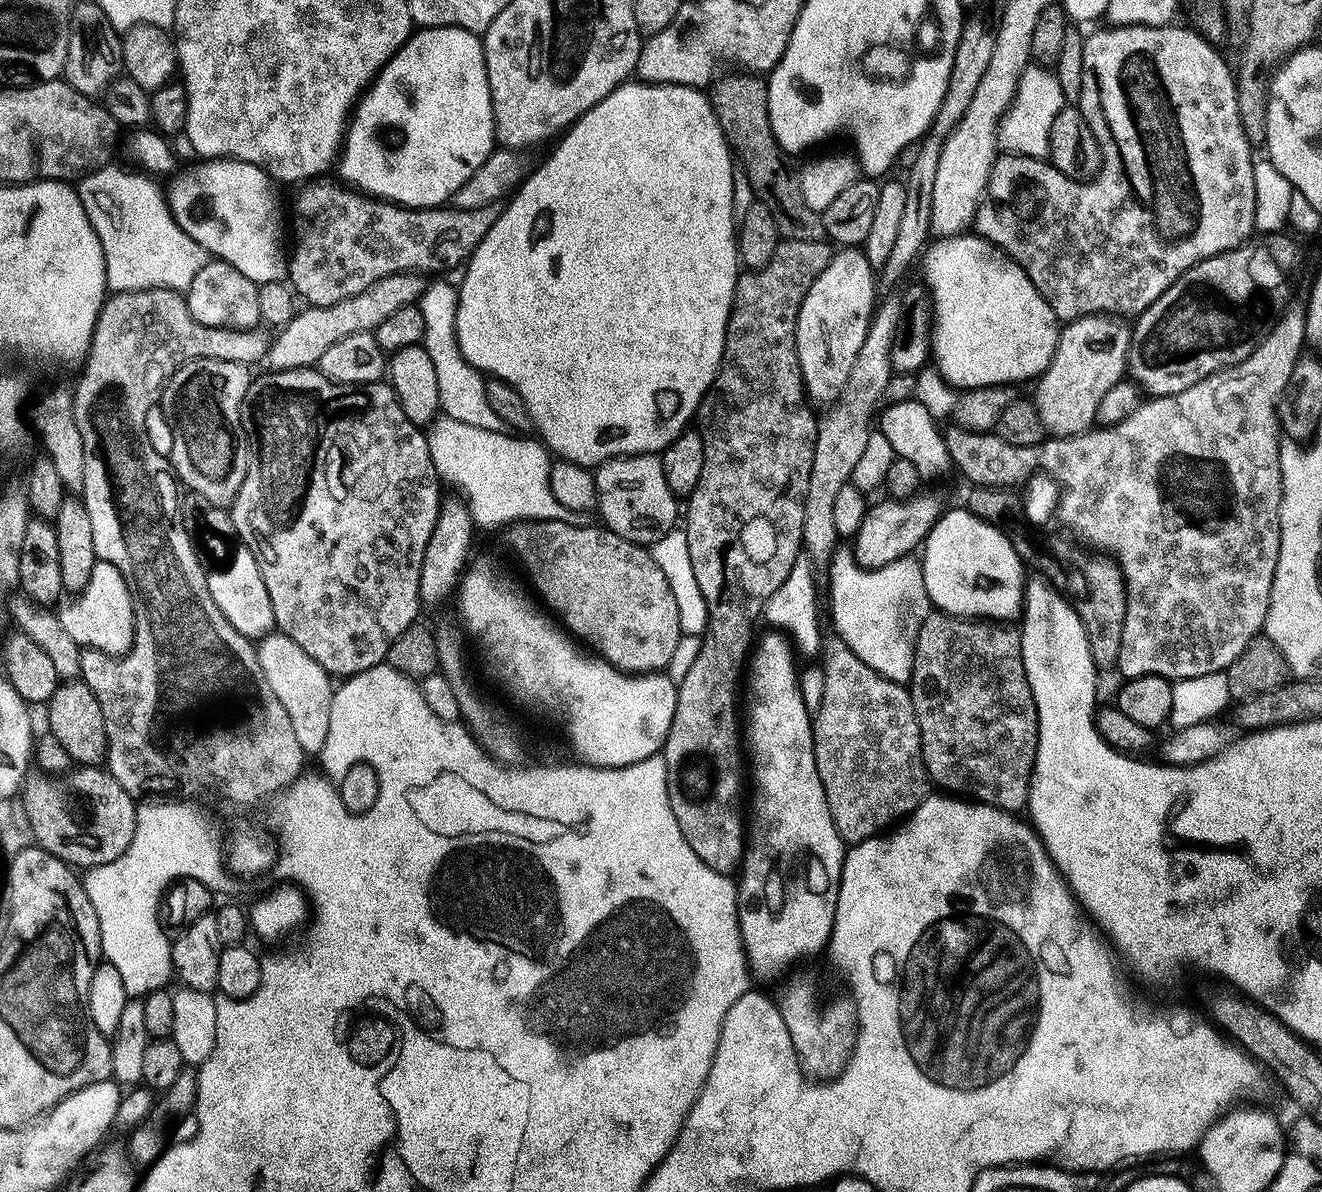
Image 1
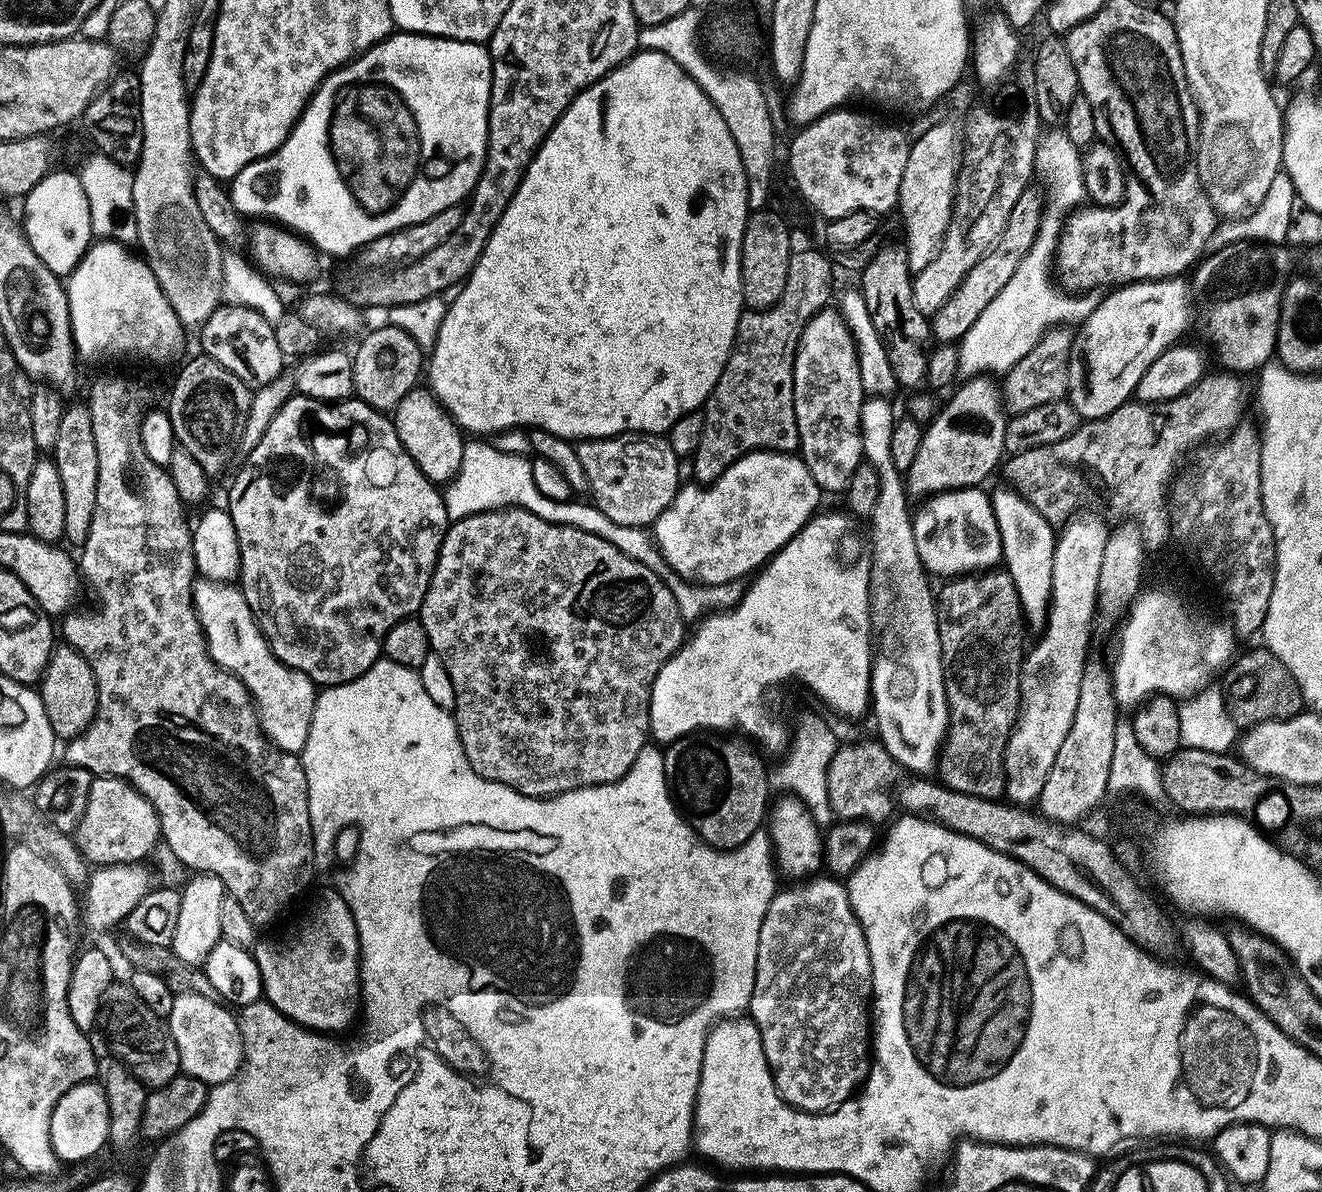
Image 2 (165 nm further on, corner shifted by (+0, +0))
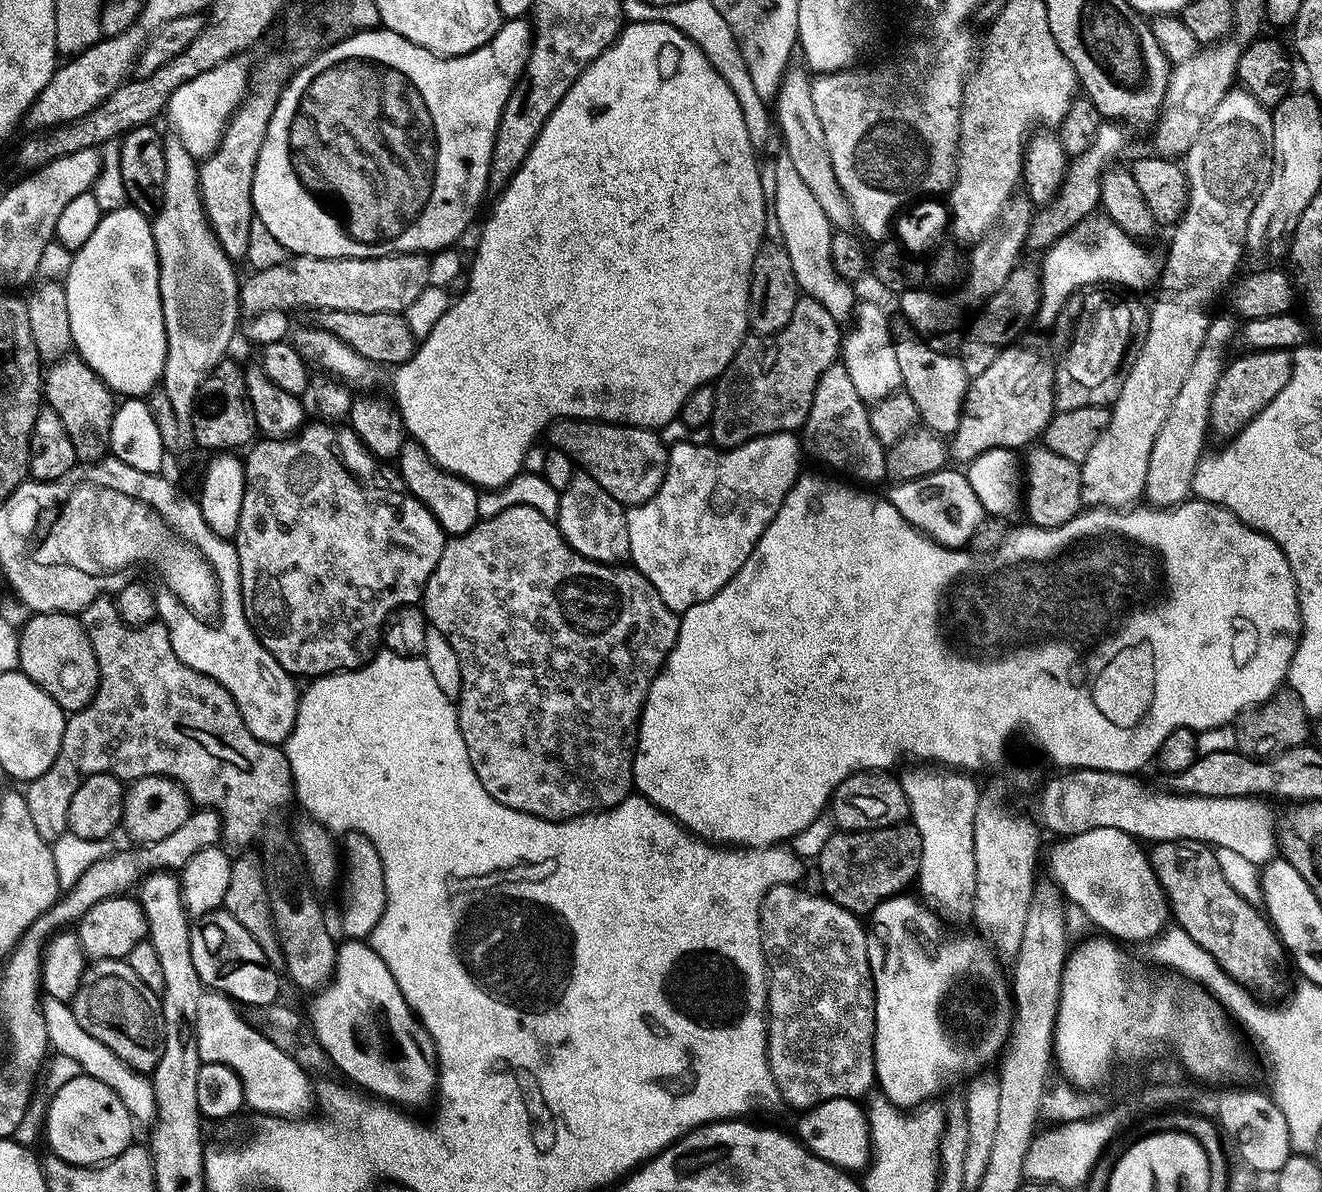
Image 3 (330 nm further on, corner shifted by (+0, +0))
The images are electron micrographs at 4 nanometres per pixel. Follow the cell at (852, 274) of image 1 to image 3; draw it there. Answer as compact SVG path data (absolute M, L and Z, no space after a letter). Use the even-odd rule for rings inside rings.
M843 363L831 364L814 390L814 402L802 429L803 451L834 471L853 476L848 477L853 481L861 480L856 481L861 485L872 486L868 484L876 484L880 479L883 481L888 475L884 457L886 448L872 429L869 411L869 405L858 394Z

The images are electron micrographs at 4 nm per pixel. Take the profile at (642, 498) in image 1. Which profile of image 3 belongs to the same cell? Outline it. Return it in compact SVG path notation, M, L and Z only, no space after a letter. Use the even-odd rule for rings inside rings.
M557 420L546 437L560 452L565 452L594 482L628 502L649 500L662 486L668 469L669 445L659 431L635 428L633 424L609 424L602 420Z

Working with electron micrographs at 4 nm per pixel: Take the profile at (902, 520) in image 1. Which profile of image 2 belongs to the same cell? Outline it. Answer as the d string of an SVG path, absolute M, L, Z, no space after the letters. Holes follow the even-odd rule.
M988 374L965 379L964 385L961 383L951 393L953 396L945 404L943 401L942 407L924 428L922 446L918 446L918 454L914 457L914 463L906 473L906 487L909 497L927 498L936 495L937 492L952 492L956 488L974 488L983 485L985 483L983 480L995 468L997 471L1001 467L1006 456L1004 443L1006 442L1006 428L1010 416L1005 409L1001 385L997 381L995 384L994 381L996 380Z

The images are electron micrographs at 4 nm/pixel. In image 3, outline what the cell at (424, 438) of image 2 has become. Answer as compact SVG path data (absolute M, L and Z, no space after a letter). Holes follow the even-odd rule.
M404 443L398 457L399 464L398 476L403 480L409 494L428 507L430 514L434 514L434 518L449 537L466 534L475 526L477 520L481 519L481 493L476 485L468 483L463 476L455 476L452 472L447 472L445 468L439 468L430 458L430 454L426 454L421 444Z

